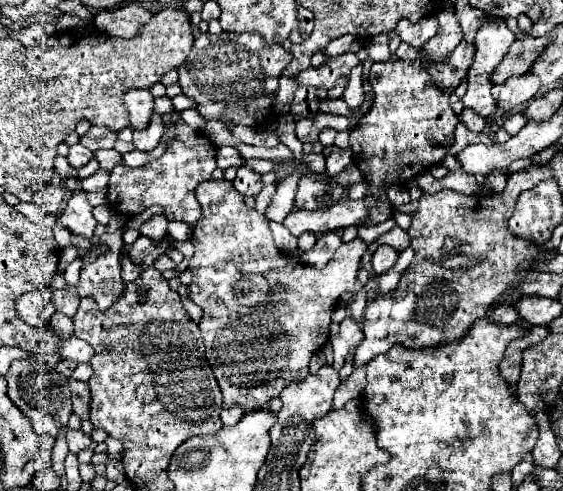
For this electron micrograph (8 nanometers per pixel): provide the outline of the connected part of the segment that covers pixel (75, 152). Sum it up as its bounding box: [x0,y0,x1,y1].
[67,144,93,168]

